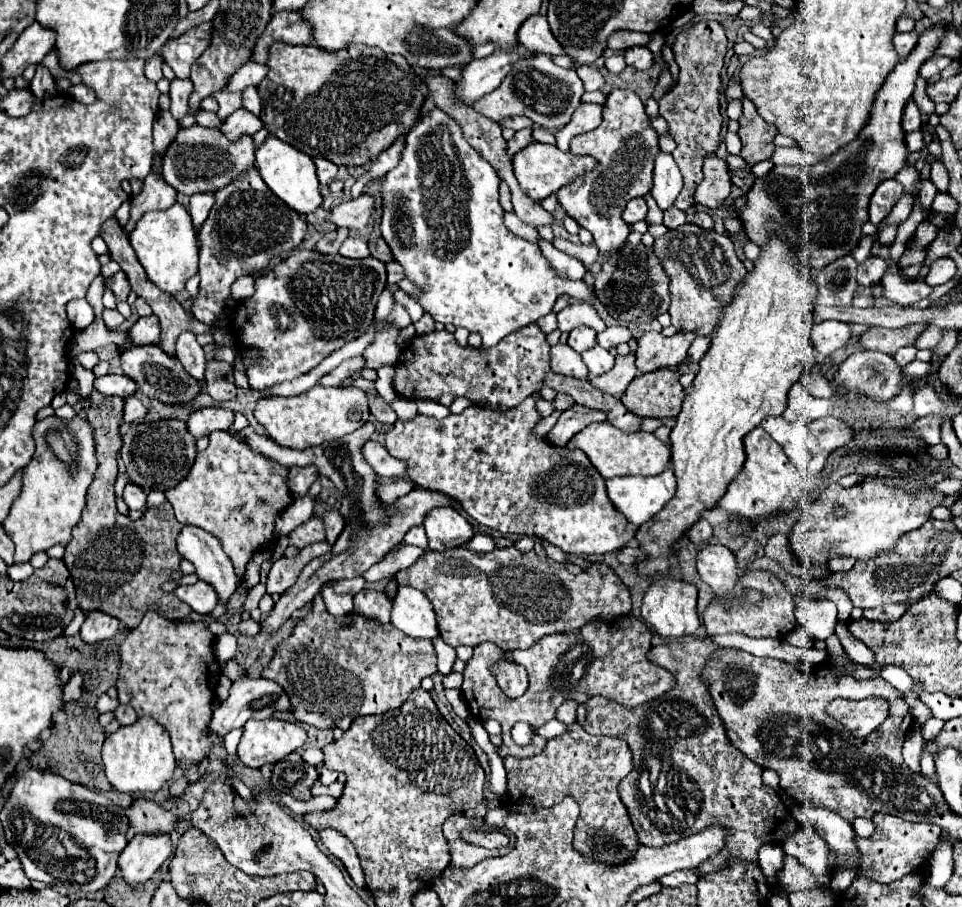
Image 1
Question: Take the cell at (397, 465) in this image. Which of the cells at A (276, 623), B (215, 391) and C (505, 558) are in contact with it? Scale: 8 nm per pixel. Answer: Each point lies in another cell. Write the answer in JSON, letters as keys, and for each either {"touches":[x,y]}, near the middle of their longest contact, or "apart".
{"A":{"touches":[368,461]},"B":"apart","C":"apart"}

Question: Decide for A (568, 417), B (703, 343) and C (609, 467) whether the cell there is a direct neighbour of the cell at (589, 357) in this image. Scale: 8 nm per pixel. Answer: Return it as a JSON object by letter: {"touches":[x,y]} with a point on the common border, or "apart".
{"A":"apart","B":"apart","C":"apart"}

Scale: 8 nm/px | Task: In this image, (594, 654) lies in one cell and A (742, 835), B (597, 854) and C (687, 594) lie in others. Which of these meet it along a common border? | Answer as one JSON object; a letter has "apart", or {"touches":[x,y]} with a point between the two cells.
{"A":{"touches":[645,702]},"B":{"touches":[526,757]},"C":{"touches":[646,625]}}

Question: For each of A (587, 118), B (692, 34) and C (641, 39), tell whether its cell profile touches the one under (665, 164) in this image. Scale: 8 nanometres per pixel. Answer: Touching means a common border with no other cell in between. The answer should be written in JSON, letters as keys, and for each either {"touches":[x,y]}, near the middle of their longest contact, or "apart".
{"A":"apart","B":{"touches":[681,175]},"C":"apart"}

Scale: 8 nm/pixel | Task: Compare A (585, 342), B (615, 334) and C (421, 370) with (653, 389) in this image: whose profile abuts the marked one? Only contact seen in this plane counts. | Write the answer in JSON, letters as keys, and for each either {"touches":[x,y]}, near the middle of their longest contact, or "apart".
{"A":"apart","B":"apart","C":{"touches":[627,408]}}

